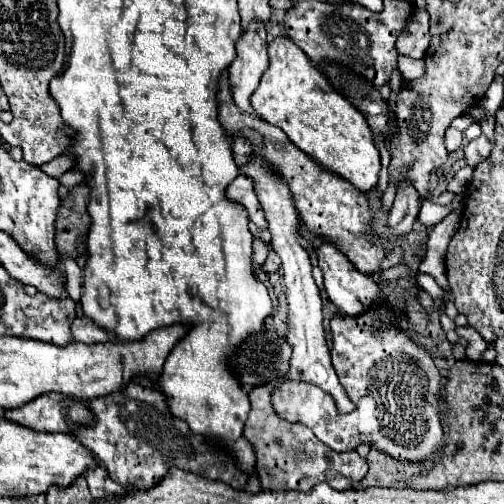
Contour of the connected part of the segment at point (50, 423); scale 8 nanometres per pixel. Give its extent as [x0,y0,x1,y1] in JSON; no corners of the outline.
[4,394,70,432]

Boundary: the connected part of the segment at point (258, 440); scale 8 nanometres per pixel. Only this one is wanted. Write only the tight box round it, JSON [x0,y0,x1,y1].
[244,380,368,492]

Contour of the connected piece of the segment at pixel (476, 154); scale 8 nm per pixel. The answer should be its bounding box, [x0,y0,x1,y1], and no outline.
[464,134,494,166]

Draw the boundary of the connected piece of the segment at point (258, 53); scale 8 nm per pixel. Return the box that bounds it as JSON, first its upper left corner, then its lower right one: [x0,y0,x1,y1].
[228,24,268,116]

